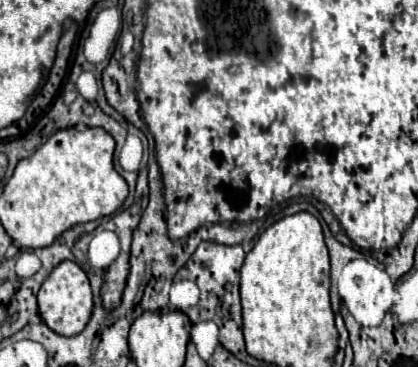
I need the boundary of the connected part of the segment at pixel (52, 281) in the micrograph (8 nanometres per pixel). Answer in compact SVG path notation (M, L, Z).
M62 261L42 283L38 291L38 309L44 323L58 335L78 335L92 315L92 289L86 273L74 261Z

